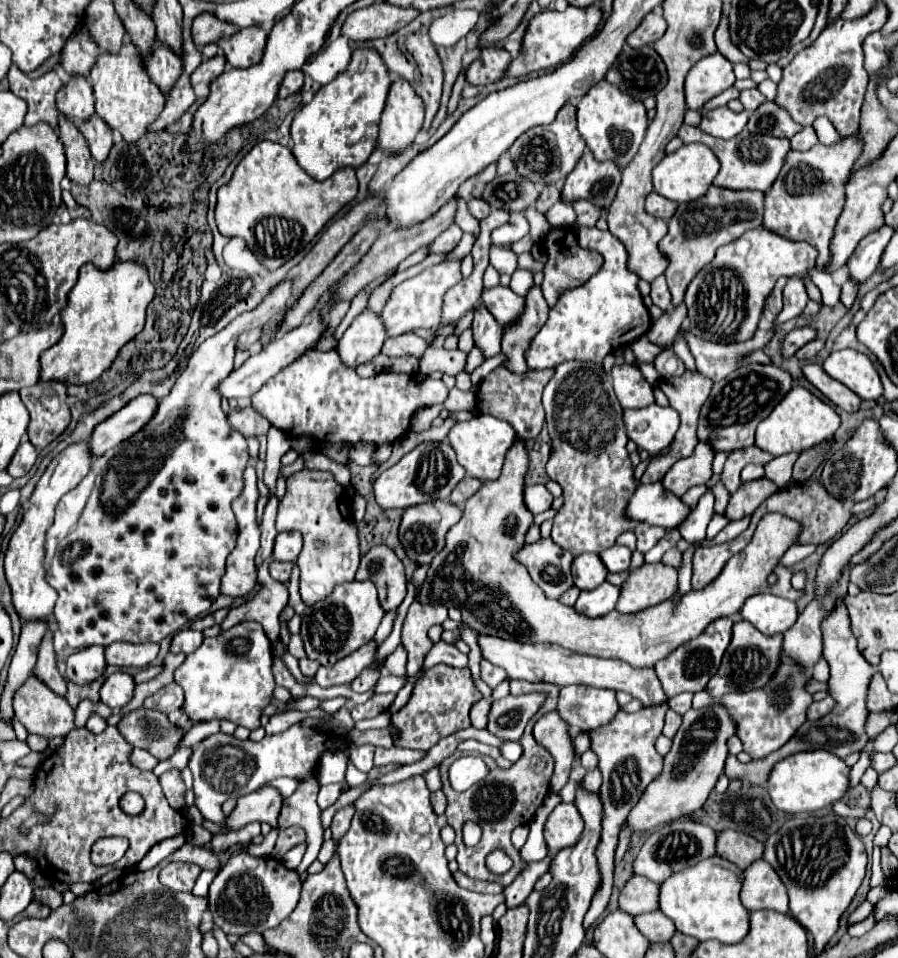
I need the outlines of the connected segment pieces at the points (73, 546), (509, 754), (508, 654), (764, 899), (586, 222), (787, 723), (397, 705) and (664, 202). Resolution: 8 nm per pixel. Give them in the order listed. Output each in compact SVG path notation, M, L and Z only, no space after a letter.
M286 281L286 283L280 283L278 287L274 287L252 313L240 315L236 321L232 321L232 325L228 325L226 329L216 333L216 337L210 337L208 341L204 341L192 353L192 357L188 361L188 367L180 373L180 377L178 377L176 385L172 387L172 391L160 401L154 417L136 435L122 441L118 447L106 451L102 457L96 457L92 461L92 465L90 465L88 475L78 483L78 487L74 487L72 491L68 491L60 499L60 503L56 507L56 517L54 517L52 529L68 529L68 533L62 539L58 539L58 545L56 545L54 553L52 553L50 565L46 567L46 581L50 583L50 587L54 587L58 591L58 601L56 601L56 607L54 607L58 626L53 636L53 646L56 653L60 652L65 646L70 646L72 649L82 649L82 647L90 647L90 645L106 647L106 645L116 643L116 641L128 641L128 643L150 643L152 641L152 643L160 643L164 637L180 631L186 623L190 623L196 617L208 613L210 605L220 595L220 579L226 573L226 557L234 549L236 535L238 535L236 519L234 519L234 513L232 513L230 505L240 495L240 487L244 487L242 471L244 471L250 455L248 455L248 445L246 445L244 435L240 431L236 431L228 423L228 415L220 407L222 397L218 393L218 385L232 371L232 361L234 361L238 335L252 329L252 325L262 327L280 309L284 309L284 305L288 303L288 297L292 297L292 285L288 285L288 281Z
M504 743L502 747L500 747L500 751L504 753L504 757L506 759L510 759L512 763L514 761L518 761L520 759L520 755L522 755L522 747L518 745L518 743Z
M478 635L478 647L482 657L496 667L502 667L508 679L526 679L532 683L556 683L556 685L592 685L592 687L606 687L614 691L626 691L634 699L642 703L642 707L656 707L668 701L662 693L662 685L652 669L632 669L624 661L616 659L598 659L580 653L572 653L554 643L520 643L516 639L500 639L494 635Z
M756 859L744 869L740 899L748 911L772 909L778 913L788 913L790 909L784 883L764 859Z
M574 201L572 207L578 215L578 227L594 227L602 213L602 209L590 201Z
M782 655L780 669L776 677L760 691L748 693L728 693L722 697L722 705L728 707L730 715L738 725L738 737L744 743L744 751L754 759L764 759L770 753L778 751L786 745L798 731L798 727L806 721L806 709L812 703L812 695L804 689L806 677L798 665L792 665L788 657Z
M416 675L416 677L408 677L408 683L406 683L406 687L398 691L398 695L396 695L396 701L394 701L394 703L392 703L392 707L390 707L390 711L392 711L392 713L396 713L398 709L402 709L402 707L408 703L408 699L410 699L410 693L412 693L412 683L416 683L416 679L418 679L418 675Z
M650 193L646 197L646 211L658 219L664 219L668 221L672 217L672 213L676 211L676 203L658 195L658 193Z

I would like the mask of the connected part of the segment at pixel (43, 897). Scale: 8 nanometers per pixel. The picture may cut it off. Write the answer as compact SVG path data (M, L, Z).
M46 887L46 889L34 889L34 899L44 901L44 903L50 905L52 909L56 909L56 907L62 905L62 895L60 895L56 889L52 889L52 887Z

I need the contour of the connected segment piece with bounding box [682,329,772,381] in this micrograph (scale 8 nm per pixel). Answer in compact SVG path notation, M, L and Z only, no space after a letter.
M758 329L756 335L750 341L746 341L744 345L710 343L710 341L704 341L704 339L692 335L690 331L686 331L682 337L688 343L688 349L696 359L698 371L712 381L720 381L728 373L732 373L734 369L740 367L740 357L744 357L744 353L750 353L752 349L762 349L772 337L772 329L770 331Z

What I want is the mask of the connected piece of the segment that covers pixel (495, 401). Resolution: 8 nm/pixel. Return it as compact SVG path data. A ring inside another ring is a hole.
M498 367L478 385L476 407L480 413L508 421L522 439L534 439L544 425L542 389L550 381L552 373L554 373L552 369L546 369L546 371L528 371L524 375L516 375L508 373L504 367Z

